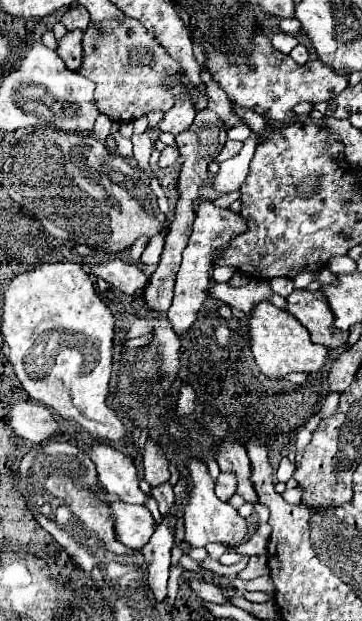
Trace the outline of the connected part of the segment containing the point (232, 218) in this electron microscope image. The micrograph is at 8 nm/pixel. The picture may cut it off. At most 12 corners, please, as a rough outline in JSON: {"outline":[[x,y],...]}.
{"outline":[[199,202],[165,312],[187,332],[221,252],[247,230],[239,212]]}

